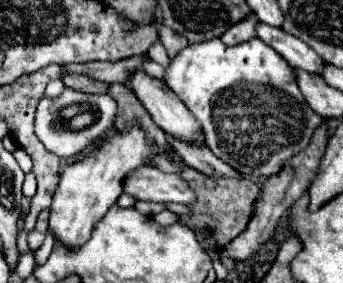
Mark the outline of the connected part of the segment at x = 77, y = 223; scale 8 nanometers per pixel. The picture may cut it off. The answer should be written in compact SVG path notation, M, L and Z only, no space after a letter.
M127 124L123 132L103 138L97 150L65 166L65 170L61 172L61 180L55 190L55 196L53 196L51 218L49 218L49 226L53 228L55 238L71 248L87 242L95 222L101 220L105 212L123 194L123 180L127 178L127 174L133 174L141 166L149 166L155 156L169 154L169 152L173 152L171 144L159 146L157 142L147 138L147 132L141 126Z

